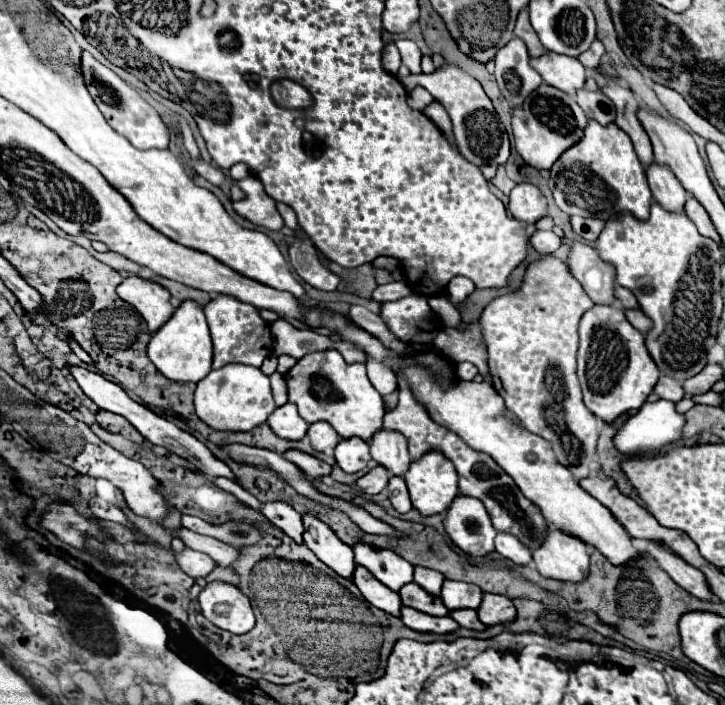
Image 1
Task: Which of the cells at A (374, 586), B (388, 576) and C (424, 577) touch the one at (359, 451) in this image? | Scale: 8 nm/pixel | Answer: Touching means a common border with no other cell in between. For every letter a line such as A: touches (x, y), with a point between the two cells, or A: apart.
A: apart
B: apart
C: apart

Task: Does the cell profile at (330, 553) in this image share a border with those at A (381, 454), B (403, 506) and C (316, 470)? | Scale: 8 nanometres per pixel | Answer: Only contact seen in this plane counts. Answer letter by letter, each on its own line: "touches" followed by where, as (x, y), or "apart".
A: apart
B: apart
C: apart

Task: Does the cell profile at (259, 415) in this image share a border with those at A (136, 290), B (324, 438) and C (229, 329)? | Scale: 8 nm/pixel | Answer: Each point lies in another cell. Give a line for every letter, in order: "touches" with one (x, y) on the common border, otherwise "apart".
A: apart
B: apart
C: touches (237, 363)

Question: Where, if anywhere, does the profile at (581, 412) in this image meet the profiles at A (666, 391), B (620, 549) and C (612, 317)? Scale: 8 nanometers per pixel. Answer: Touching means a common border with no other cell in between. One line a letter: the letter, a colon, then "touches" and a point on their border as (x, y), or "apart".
A: apart
B: touches (552, 450)
C: touches (576, 366)

